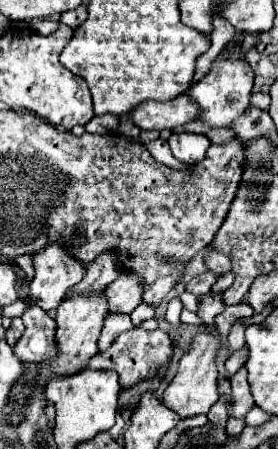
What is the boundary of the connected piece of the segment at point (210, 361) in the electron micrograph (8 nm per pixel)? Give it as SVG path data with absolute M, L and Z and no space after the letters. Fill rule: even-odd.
M202 296L202 302L200 302L200 312L198 316L204 320L204 328L206 332L198 334L196 340L194 340L194 348L190 348L190 352L186 356L182 356L180 364L178 364L178 372L176 376L172 378L172 382L168 384L166 392L164 392L164 406L170 408L172 412L176 412L182 420L186 418L194 418L198 414L208 414L210 406L220 398L218 396L218 390L216 390L216 380L218 380L218 368L216 368L216 362L214 362L214 356L216 356L216 350L220 346L220 340L214 336L214 318L224 310L224 302L222 302L222 296Z

